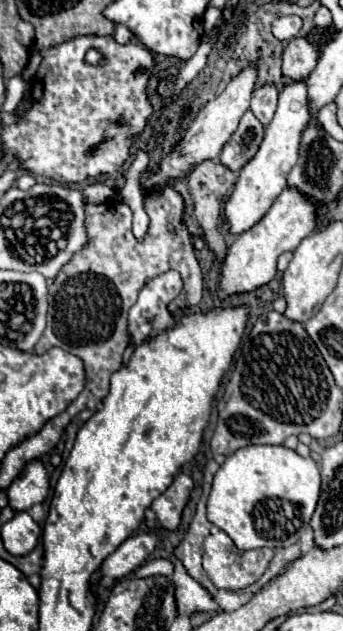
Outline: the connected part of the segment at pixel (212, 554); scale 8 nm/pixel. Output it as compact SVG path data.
M222 530L212 532L210 536L206 536L204 540L204 560L202 566L208 574L208 578L212 580L212 584L216 588L224 588L224 590L242 590L250 584L254 584L266 570L266 566L270 564L274 552L270 548L256 548L256 550L248 550L242 552L234 546L234 542L230 540L228 534L224 534Z

